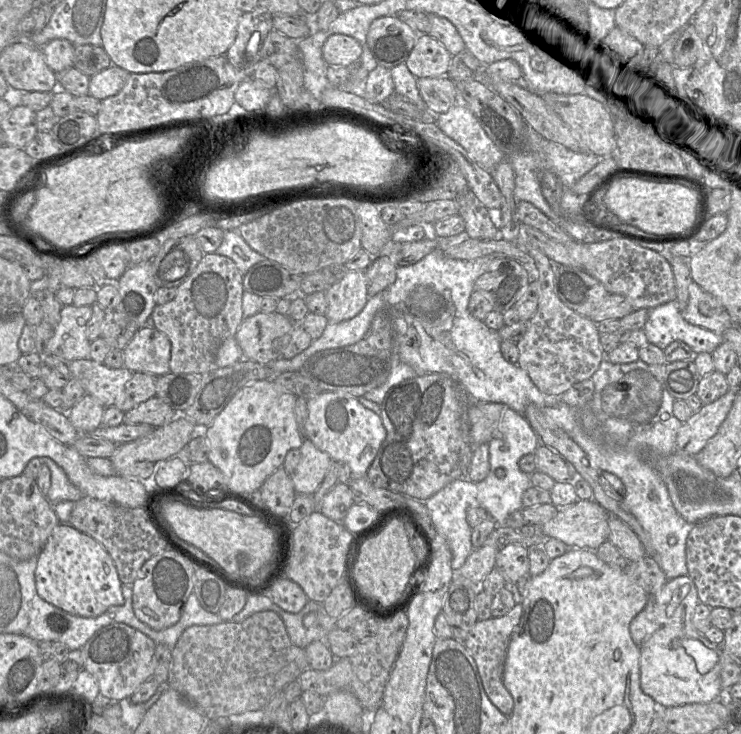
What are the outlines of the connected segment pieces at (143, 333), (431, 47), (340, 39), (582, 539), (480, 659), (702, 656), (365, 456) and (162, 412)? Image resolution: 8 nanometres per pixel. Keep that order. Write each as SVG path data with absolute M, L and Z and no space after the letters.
M143 326L123 349L124 367L133 373L162 376L170 372L171 342L157 328Z
M419 34L405 65L416 78L446 76L452 55L429 34Z
M344 34L330 35L322 46L322 57L329 66L348 67L358 62L361 54L360 43Z
M577 500L574 504L559 508L557 514L550 521L539 528L547 538L556 538L568 548L581 548L596 551L600 545L608 541L609 513L594 500Z
M516 604L505 616L487 620L478 620L467 635L464 645L471 653L477 665L484 690L490 701L507 717L514 709L514 699L504 685L503 673L508 645L514 628L520 622L522 605Z
M679 576L668 580L660 590L648 596L645 608L637 614L630 623L629 630L632 640L640 650L640 683L643 692L654 699L659 708L677 707L691 703L709 703L722 697L722 686L720 672L723 666L722 646L711 643L703 634L699 633L692 623L692 617L696 606L700 603L697 588L692 579L686 576Z
M321 392L307 400L305 439L326 452L336 462L346 463L353 478L365 477L386 438L381 417L365 408L358 398L347 393Z
M155 396L125 412L123 423L149 424L159 428L171 423L177 416L178 413L173 408Z

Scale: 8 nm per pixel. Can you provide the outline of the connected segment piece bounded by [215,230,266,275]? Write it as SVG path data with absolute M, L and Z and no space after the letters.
M237 230L224 231L223 242L215 253L233 260L242 275L255 264L266 260L245 242Z

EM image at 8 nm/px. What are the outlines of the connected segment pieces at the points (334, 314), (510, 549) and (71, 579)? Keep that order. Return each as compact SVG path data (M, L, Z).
M349 271L324 291L327 299L325 316L329 322L341 322L358 315L368 301L364 271Z
M514 544L501 548L496 556L496 568L507 582L517 583L519 579L529 575L529 549Z
M60 523L38 554L35 579L41 598L77 616L96 617L110 606L124 603L122 582L110 554L101 543L69 523Z

